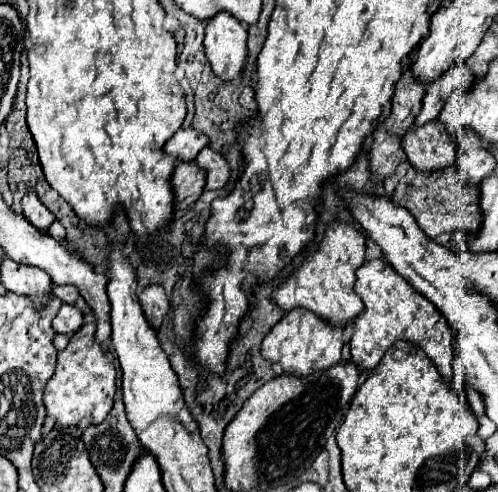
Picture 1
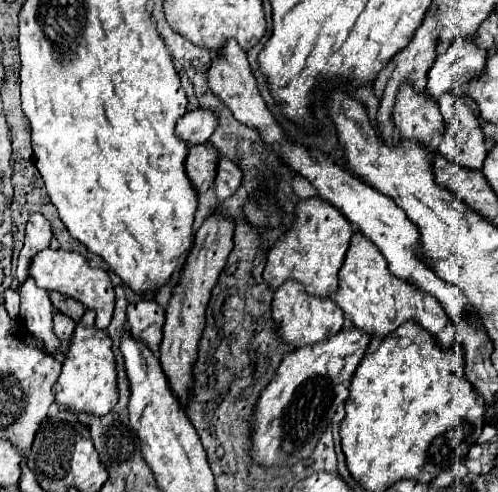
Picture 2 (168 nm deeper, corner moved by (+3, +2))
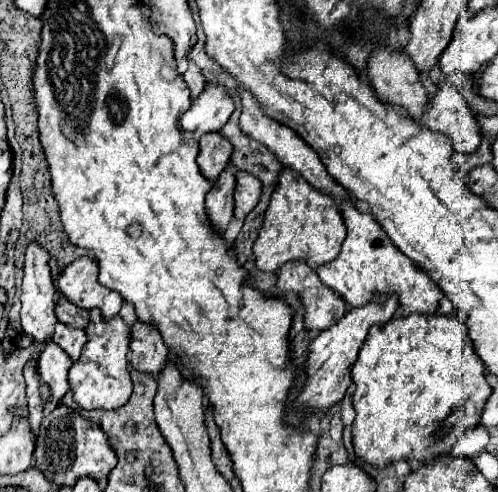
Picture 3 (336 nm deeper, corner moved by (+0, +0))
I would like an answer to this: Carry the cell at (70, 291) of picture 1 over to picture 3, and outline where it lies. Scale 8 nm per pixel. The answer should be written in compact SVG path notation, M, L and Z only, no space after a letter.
M60 296L56 302L56 318L72 328L86 328L88 326L88 312L74 306L68 298Z

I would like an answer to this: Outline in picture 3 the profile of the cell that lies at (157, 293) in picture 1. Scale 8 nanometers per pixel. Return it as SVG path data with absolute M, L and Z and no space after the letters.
M136 320L130 334L130 364L140 372L160 372L168 358L168 348L154 324Z

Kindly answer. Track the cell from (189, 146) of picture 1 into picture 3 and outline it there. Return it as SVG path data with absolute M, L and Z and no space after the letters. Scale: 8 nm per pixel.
M206 86L204 92L182 114L180 128L192 132L196 138L208 132L220 132L234 112L234 104L222 86Z

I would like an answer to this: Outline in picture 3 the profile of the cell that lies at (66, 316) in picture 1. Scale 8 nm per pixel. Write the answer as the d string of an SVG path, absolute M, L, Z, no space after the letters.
M62 322L56 324L56 332L54 332L54 342L64 348L72 360L76 360L82 352L82 346L86 344L86 332L80 328L68 328Z

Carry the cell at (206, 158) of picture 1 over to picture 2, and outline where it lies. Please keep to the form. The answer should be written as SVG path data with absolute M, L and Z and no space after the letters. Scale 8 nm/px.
M221 156L219 158L219 166L217 166L217 178L215 178L217 200L223 202L223 200L231 198L237 192L237 188L241 184L241 178L243 178L241 168L235 162L231 162L231 160Z

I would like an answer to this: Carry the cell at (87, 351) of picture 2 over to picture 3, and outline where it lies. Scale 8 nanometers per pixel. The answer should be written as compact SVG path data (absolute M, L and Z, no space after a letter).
M90 310L90 324L86 328L88 342L82 348L80 358L72 364L68 382L70 392L74 394L74 402L84 410L112 410L120 408L128 402L132 394L132 380L128 372L128 340L130 326L118 316L116 320L102 322L98 310Z

